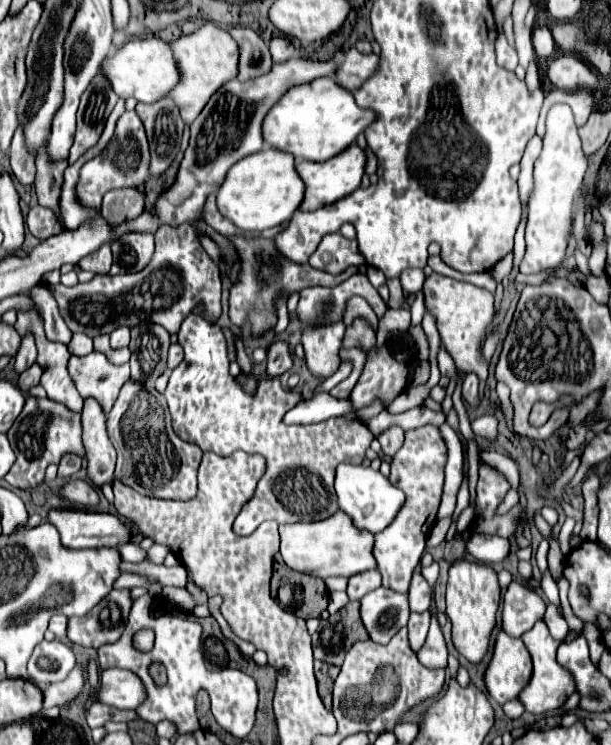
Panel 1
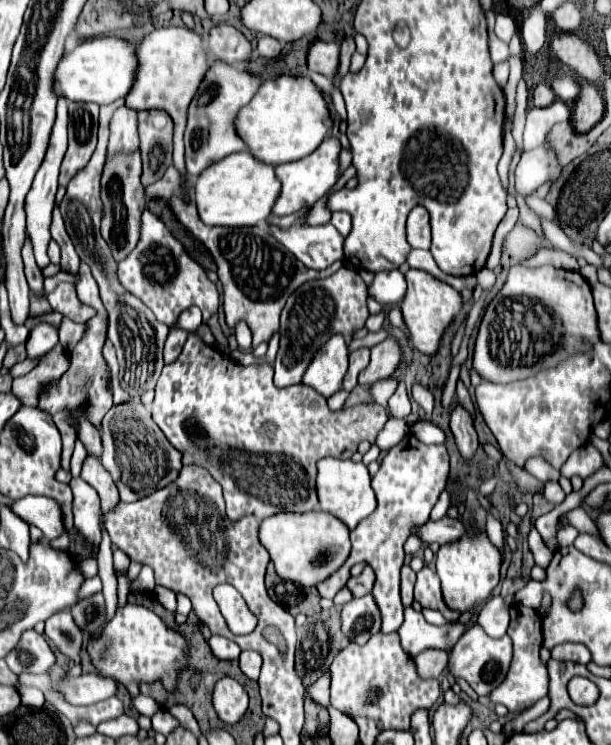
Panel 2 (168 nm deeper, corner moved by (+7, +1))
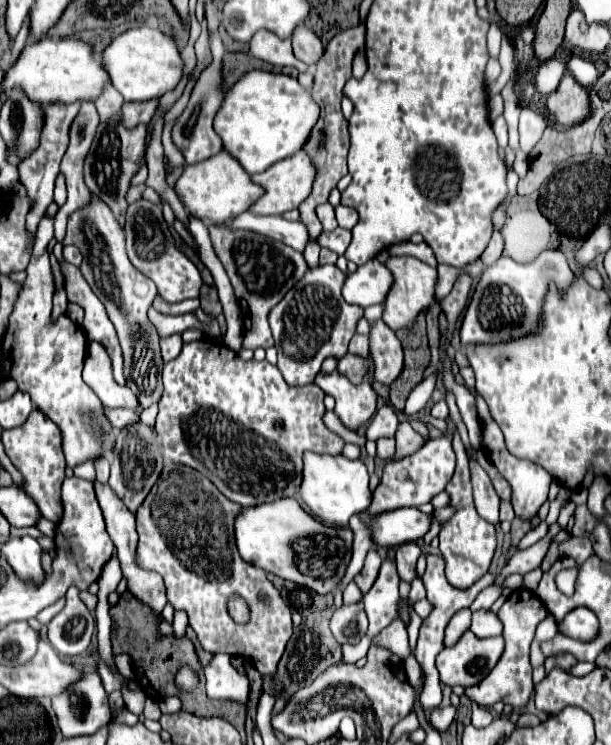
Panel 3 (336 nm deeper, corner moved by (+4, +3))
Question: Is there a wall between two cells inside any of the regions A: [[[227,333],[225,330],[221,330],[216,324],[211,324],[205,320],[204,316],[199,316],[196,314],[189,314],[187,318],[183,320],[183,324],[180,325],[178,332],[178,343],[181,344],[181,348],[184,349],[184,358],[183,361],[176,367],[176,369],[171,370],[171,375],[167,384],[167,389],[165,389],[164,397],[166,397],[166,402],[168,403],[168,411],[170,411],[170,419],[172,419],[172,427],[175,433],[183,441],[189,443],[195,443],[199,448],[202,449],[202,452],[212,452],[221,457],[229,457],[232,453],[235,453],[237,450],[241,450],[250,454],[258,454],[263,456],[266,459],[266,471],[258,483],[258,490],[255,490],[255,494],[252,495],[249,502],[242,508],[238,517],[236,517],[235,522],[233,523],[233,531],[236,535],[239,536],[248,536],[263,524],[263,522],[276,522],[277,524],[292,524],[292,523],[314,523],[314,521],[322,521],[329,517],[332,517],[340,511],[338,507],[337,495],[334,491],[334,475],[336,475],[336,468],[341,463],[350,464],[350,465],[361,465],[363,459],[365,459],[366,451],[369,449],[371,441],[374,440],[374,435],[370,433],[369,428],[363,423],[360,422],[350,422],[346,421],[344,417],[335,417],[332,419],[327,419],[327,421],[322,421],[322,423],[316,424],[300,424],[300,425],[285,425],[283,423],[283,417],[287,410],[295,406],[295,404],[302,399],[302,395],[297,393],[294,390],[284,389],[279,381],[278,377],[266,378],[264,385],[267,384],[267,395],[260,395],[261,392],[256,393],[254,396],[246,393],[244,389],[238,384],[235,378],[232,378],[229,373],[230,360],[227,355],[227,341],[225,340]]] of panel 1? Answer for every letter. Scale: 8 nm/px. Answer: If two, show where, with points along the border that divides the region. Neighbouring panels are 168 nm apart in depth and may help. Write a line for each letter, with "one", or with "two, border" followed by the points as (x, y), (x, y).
A: one

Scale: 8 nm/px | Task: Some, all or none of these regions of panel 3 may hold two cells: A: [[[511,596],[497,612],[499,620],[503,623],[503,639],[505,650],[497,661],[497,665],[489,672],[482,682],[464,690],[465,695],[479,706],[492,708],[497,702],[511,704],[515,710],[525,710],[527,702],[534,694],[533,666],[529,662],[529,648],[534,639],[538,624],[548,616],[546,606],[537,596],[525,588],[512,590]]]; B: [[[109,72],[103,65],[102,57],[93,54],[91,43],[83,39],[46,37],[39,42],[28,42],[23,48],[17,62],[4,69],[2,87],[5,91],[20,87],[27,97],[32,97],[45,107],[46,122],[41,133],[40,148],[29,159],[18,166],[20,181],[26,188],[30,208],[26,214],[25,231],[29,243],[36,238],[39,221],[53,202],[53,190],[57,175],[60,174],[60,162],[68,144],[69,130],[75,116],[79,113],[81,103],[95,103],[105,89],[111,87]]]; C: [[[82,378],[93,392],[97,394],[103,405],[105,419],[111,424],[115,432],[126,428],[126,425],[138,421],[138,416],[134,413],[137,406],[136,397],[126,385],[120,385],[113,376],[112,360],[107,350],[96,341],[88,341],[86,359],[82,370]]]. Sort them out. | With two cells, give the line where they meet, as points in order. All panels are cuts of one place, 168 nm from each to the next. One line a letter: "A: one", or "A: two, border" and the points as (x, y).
A: one
B: two, border (80, 103), (59, 102), (44, 105)
C: two, border (103, 405), (127, 407), (133, 410)

